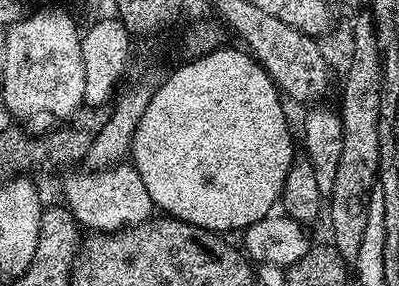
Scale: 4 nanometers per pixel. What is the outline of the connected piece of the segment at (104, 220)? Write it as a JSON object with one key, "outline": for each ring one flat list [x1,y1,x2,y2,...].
{"outline":[[119,162,105,170,85,170,79,176,74,176,66,184,65,207,76,217,83,229,95,233,119,232,121,228,131,228,134,224,143,224,155,215,156,209,152,198,148,198,148,190,144,190,144,178,134,168,133,163]]}

